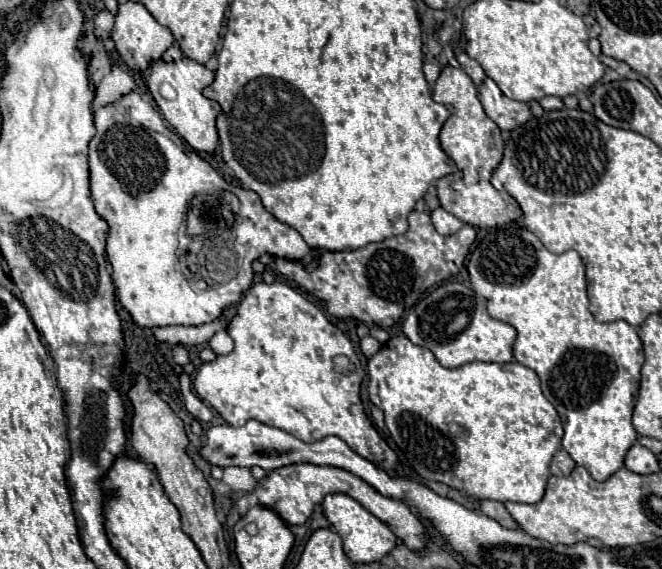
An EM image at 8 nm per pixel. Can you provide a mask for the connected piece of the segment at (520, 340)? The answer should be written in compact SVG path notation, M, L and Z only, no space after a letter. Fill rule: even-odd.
M501 227L489 231L473 249L469 263L469 281L477 295L487 299L487 311L493 319L505 321L517 331L513 343L513 357L521 365L533 369L541 377L543 395L551 401L563 421L563 449L573 461L585 467L593 479L605 481L619 467L625 455L637 441L631 425L631 413L639 395L639 381L645 361L643 345L637 329L625 321L599 323L589 311L585 289L585 265L577 251L561 255L551 253L543 243L523 227ZM567 353L603 353L603 355L567 355Z

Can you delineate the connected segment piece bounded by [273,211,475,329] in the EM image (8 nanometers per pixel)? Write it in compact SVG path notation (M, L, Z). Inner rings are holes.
M411 211L409 229L405 235L385 239L383 243L369 243L357 251L321 251L319 267L313 271L307 271L299 261L283 257L273 257L273 263L287 279L323 299L333 317L357 319L367 325L387 329L393 327L403 311L413 307L429 287L457 275L463 269L473 241L475 229L471 225L463 225L457 233L443 237L435 231L429 213Z

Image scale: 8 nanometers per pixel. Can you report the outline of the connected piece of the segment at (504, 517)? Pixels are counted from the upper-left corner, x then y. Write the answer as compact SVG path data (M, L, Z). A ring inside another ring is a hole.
M481 499L479 505L481 505L481 511L483 511L487 517L495 519L497 523L501 523L501 525L507 527L507 529L517 529L515 519L507 513L507 509L505 509L503 503L499 503L499 501L489 501L489 499Z

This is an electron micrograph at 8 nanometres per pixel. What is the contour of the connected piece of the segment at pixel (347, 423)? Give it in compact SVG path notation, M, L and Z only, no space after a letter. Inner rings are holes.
M255 283L237 305L237 313L228 322L227 332L234 341L233 353L221 357L219 363L215 359L201 365L195 377L195 391L199 399L217 409L229 425L239 427L249 419L257 419L265 425L287 431L289 435L305 443L313 443L317 439L323 439L325 435L337 435L345 439L345 443L349 443L349 447L361 457L377 463L377 467L385 469L387 473L395 471L397 455L369 423L359 397L359 389L365 377L361 359L345 333L329 323L327 317L311 301L307 301L301 293L285 283ZM341 357L345 357L347 365L339 365Z

